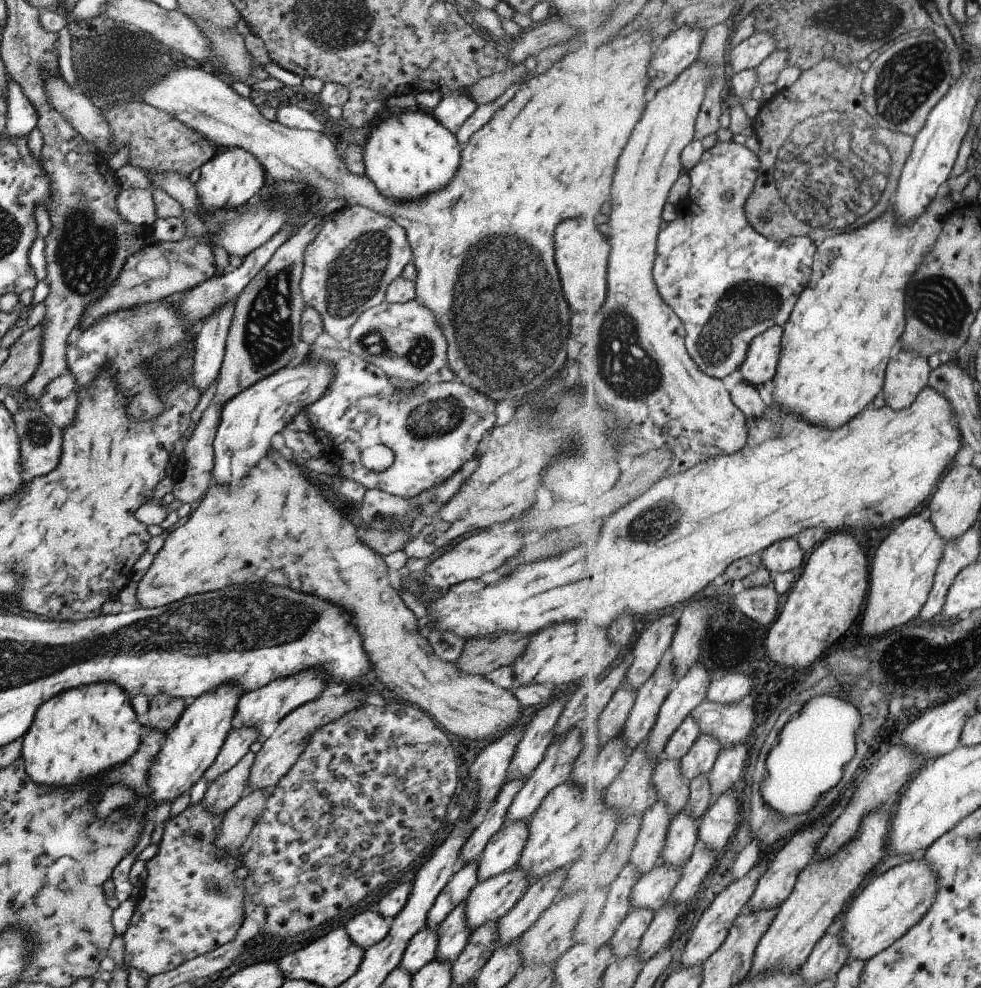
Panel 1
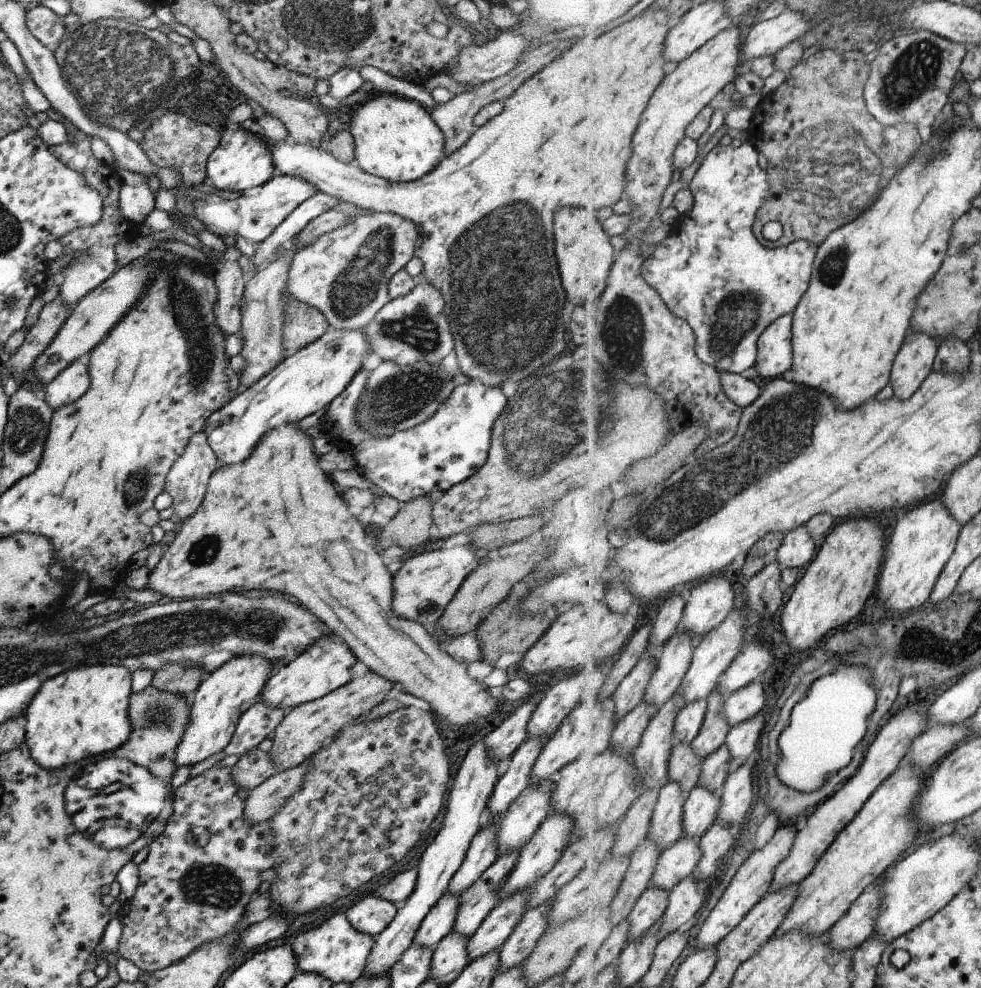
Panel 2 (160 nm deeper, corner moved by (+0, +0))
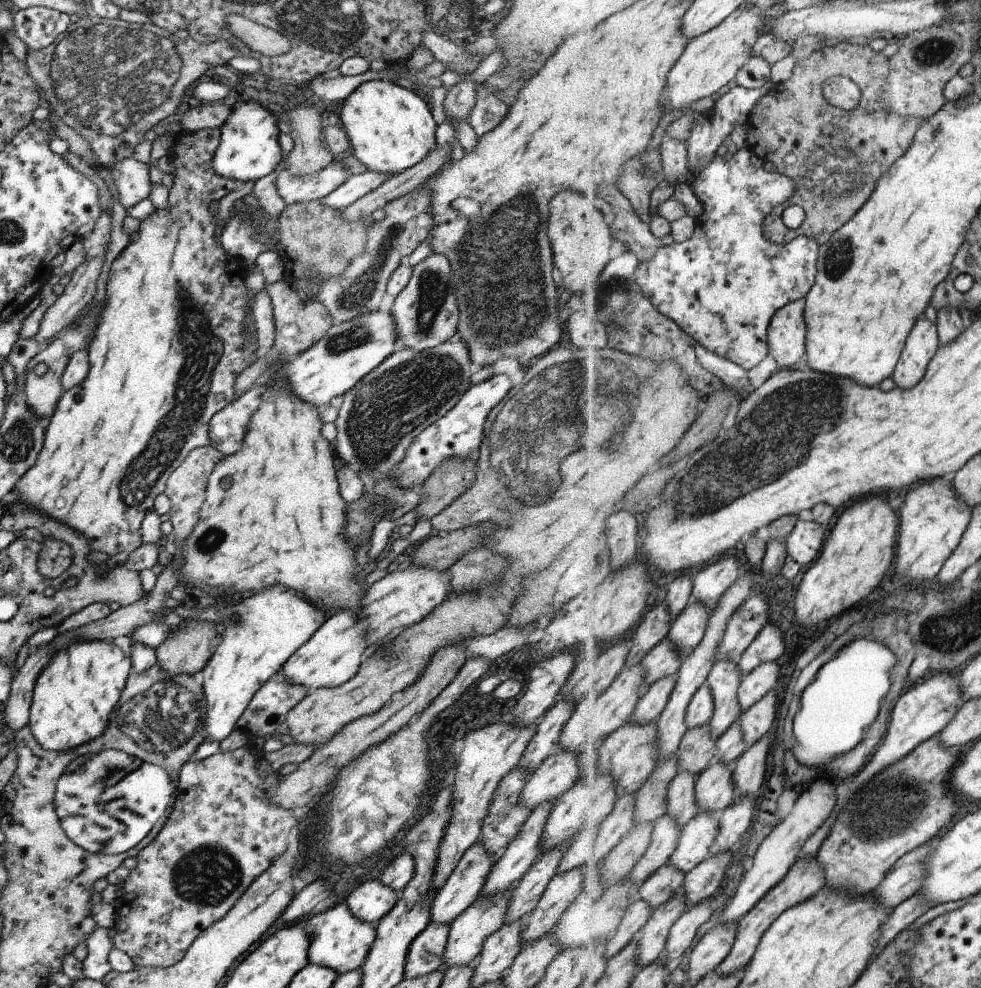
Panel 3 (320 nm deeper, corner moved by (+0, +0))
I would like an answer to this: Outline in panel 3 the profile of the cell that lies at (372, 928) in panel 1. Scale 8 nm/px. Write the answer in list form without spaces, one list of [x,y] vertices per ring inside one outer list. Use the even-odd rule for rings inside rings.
[[[369,879],[351,890],[345,903],[354,917],[376,924],[390,908],[393,908],[398,898],[399,892],[395,892],[377,879]]]

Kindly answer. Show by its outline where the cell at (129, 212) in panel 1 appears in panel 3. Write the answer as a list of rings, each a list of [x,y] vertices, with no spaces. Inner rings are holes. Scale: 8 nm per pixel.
[[[127,157],[107,170],[111,173],[115,184],[118,201],[126,210],[136,202],[148,198],[152,182],[147,163]]]

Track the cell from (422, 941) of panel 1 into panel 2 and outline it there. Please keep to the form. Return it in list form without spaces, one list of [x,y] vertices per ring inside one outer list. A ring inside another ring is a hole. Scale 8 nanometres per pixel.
[[[444,891],[429,912],[425,913],[412,942],[433,949],[441,938],[449,934],[457,914],[458,898],[459,894]]]

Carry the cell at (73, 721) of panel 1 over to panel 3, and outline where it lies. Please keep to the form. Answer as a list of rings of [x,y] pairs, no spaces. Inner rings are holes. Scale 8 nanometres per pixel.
[[[79,639],[55,651],[49,662],[41,669],[35,679],[32,701],[28,710],[28,727],[33,738],[41,748],[48,751],[64,751],[85,744],[105,730],[109,712],[120,699],[121,688],[130,673],[131,661],[118,647],[117,643],[103,639]]]

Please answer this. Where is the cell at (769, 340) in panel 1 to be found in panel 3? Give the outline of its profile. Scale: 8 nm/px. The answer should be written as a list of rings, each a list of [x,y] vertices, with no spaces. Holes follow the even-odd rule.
[[[803,297],[780,308],[770,324],[769,355],[781,370],[793,368],[803,356],[806,356],[806,302],[806,297]]]

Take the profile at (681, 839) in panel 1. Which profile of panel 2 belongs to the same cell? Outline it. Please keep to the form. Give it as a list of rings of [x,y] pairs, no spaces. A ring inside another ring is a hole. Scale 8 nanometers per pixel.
[[[703,785],[691,790],[684,806],[684,834],[701,838],[717,820],[721,810],[721,792]]]

